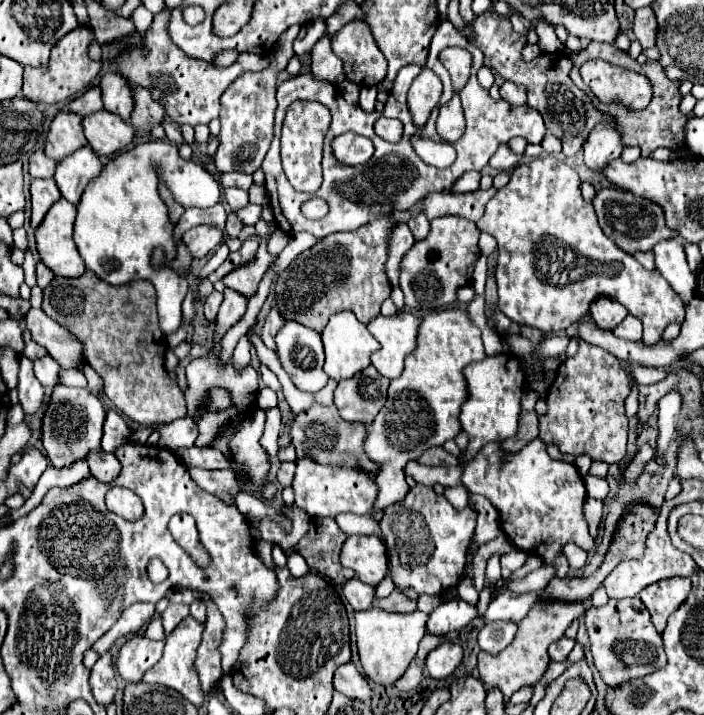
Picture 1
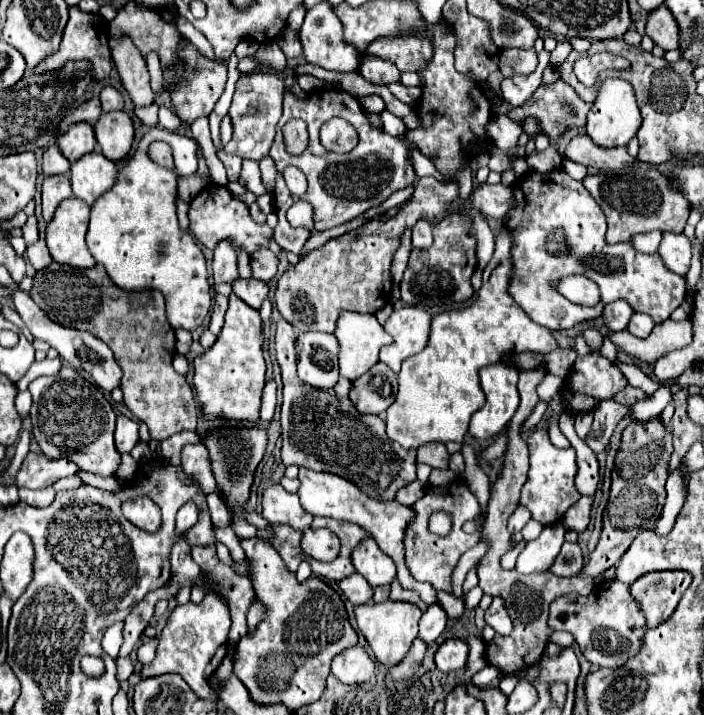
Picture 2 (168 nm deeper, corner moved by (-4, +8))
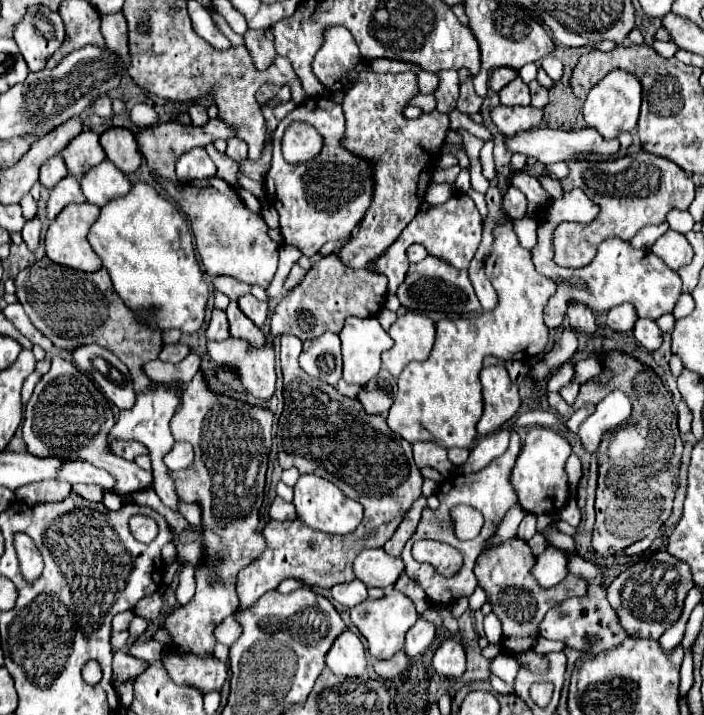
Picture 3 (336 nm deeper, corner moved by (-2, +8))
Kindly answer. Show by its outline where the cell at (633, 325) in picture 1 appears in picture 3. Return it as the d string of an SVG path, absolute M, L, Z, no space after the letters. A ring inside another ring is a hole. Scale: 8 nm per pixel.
M638 320L634 326L634 338L648 350L654 352L662 346L662 330L658 330L656 322Z

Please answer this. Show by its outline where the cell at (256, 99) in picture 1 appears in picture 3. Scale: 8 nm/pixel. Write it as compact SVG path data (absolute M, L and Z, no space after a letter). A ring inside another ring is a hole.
M230 138L228 140L228 158L234 162L242 162L248 156L248 144L240 138Z

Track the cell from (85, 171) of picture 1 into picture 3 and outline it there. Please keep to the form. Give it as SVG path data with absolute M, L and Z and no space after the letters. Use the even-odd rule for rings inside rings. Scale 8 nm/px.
M104 160L80 178L80 186L90 204L106 206L110 200L128 194L132 184L124 172L110 164L110 160Z

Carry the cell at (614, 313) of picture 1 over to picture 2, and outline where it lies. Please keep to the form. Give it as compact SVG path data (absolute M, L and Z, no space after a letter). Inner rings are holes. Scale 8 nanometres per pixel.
M616 300L604 308L602 318L610 330L624 330L628 326L632 314L634 314L634 310L632 310L632 306L628 306L628 302Z

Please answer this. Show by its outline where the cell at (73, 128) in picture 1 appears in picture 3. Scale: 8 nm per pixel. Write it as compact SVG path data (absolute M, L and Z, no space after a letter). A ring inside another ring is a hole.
M84 130L74 140L70 140L70 144L62 150L62 158L70 174L80 178L82 174L98 166L102 160L106 160L106 154L98 140L100 136L92 130Z

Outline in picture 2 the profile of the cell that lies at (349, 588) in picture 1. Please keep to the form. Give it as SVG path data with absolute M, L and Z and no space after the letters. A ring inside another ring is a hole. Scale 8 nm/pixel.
M352 574L352 576L344 578L344 580L340 582L340 588L342 588L342 592L346 594L346 598L348 598L354 606L370 602L370 600L372 600L372 594L374 594L372 586L368 584L368 580L366 580L362 574Z

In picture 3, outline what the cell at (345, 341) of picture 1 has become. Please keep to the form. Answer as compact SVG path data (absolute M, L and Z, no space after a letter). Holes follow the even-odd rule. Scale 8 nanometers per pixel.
M348 318L342 332L344 380L364 386L380 372L380 354L392 348L392 338L376 318Z

